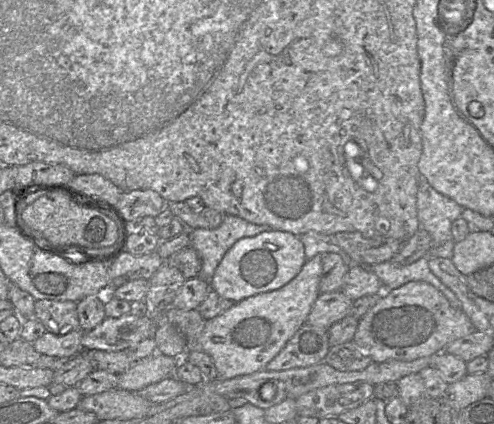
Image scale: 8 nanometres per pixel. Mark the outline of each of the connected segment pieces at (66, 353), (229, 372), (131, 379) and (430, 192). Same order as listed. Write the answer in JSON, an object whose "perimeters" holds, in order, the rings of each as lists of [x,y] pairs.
{"perimeters":[[[[72,330],[64,335],[56,335],[45,332],[33,342],[33,346],[39,353],[68,360],[83,350],[81,339],[83,330]]],[[[317,254],[312,259],[306,260],[301,271],[283,287],[236,302],[225,312],[206,321],[205,328],[196,342],[196,350],[211,356],[218,377],[228,380],[265,369],[266,365],[282,350],[296,331],[307,322],[312,306],[320,294],[322,257],[323,254]]],[[[156,352],[138,360],[125,372],[119,374],[117,388],[131,392],[139,391],[148,385],[175,376],[178,361],[178,357]]],[[[421,177],[417,192],[417,214],[420,228],[432,237],[433,245],[452,239],[451,225],[461,217],[465,208],[451,198],[437,192]]]]}

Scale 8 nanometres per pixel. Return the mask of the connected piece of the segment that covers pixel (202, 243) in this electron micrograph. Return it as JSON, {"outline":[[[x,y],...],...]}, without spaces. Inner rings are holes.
{"outline":[[[225,215],[222,223],[214,229],[186,229],[190,246],[202,260],[198,277],[210,282],[222,258],[238,240],[271,230],[267,225],[253,224],[234,215]]]}

